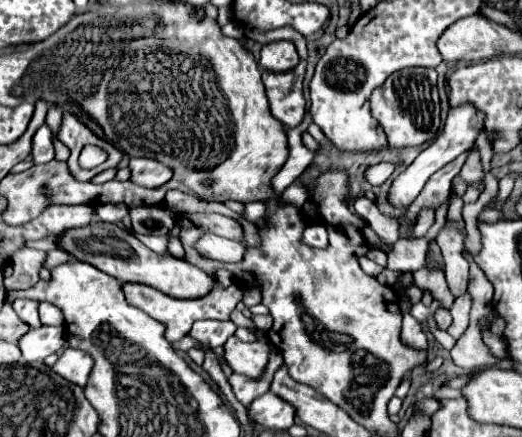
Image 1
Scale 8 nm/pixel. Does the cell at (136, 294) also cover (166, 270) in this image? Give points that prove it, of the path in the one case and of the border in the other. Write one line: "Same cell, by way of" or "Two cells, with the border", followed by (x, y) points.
Two cells, with the border (122, 284), (128, 282), (140, 283), (161, 290), (163, 293), (165, 293), (165, 295), (170, 295), (171, 297), (177, 299), (194, 299)

